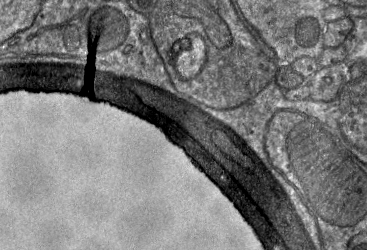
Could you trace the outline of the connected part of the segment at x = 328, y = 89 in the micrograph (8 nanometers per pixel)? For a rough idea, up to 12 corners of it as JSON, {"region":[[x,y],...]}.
{"region":[[344,62],[319,67],[307,80],[314,101],[337,98],[349,81]]}

